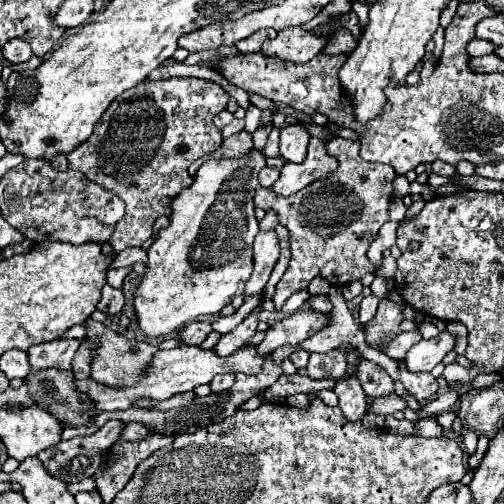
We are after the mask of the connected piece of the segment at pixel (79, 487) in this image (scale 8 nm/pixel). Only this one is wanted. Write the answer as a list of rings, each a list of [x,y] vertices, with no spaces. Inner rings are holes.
[[[92,477],[84,479],[81,482],[68,484],[68,491],[74,495],[78,492],[91,491],[94,490],[95,488],[96,488],[96,483]]]

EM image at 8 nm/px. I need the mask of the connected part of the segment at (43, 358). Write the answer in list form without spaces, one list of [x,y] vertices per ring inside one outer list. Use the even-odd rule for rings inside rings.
[[[56,338],[56,340],[32,346],[32,350],[28,350],[28,358],[32,366],[30,372],[42,370],[42,368],[68,370],[78,346],[80,346],[78,338]]]

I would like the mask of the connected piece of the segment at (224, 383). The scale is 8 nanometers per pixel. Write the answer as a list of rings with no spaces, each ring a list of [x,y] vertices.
[[[222,374],[222,376],[216,376],[216,378],[210,382],[210,388],[212,388],[212,392],[222,392],[222,390],[232,388],[234,382],[236,382],[236,376],[234,376],[234,374]]]

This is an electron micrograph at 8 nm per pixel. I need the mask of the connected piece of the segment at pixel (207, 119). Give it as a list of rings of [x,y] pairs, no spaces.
[[[168,78],[168,80],[144,80],[136,84],[134,88],[126,90],[116,98],[100,122],[96,124],[96,130],[92,136],[76,146],[66,158],[68,166],[72,170],[82,172],[86,178],[92,178],[100,186],[116,192],[128,206],[128,214],[122,218],[122,222],[116,226],[116,232],[110,238],[110,244],[116,252],[130,248],[130,246],[142,246],[146,240],[152,238],[152,226],[154,220],[162,214],[168,214],[170,200],[184,190],[184,186],[190,186],[192,178],[188,174],[188,166],[202,158],[204,154],[210,154],[220,146],[222,136],[220,130],[212,124],[212,118],[226,108],[230,96],[214,82],[200,80],[200,78]]]

